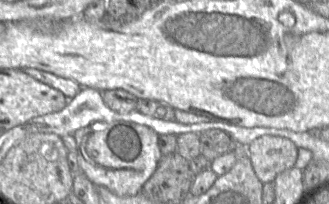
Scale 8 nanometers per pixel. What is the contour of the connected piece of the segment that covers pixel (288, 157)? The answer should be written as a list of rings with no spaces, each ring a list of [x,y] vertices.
[[[263,135],[248,146],[248,155],[254,172],[262,183],[273,182],[276,176],[295,166],[298,147],[289,139]]]

